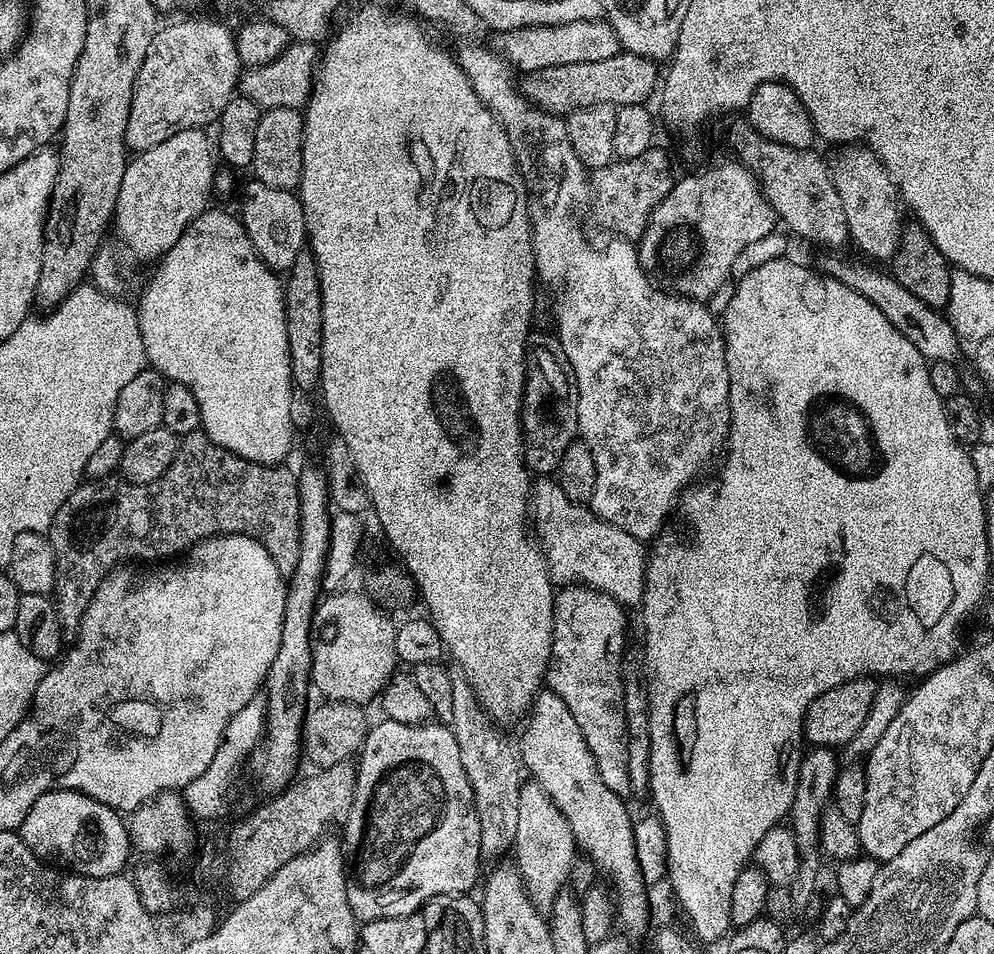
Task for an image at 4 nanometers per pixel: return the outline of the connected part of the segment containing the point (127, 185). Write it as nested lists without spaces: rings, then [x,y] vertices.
[[[204,128],[182,130],[158,146],[133,155],[116,199],[114,229],[120,240],[140,260],[152,260],[174,246],[186,226],[209,207],[208,195],[214,192],[214,169],[218,156]]]

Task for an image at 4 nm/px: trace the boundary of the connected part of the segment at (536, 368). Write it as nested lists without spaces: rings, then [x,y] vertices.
[[[549,334],[544,344],[535,344],[526,352],[528,369],[524,382],[524,405],[520,407],[520,423],[524,426],[524,462],[533,473],[552,474],[559,469],[566,446],[577,439],[580,430],[578,390],[559,336]]]

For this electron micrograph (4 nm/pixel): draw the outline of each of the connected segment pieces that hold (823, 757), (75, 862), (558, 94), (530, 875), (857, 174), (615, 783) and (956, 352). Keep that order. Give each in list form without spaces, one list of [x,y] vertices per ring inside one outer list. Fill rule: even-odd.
[[[812,746],[801,755],[798,761],[800,773],[790,813],[790,827],[796,839],[796,845],[803,851],[800,854],[798,874],[794,874],[794,882],[787,885],[791,904],[796,910],[814,900],[817,895],[816,875],[820,872],[820,860],[822,861],[821,853],[816,849],[820,842],[820,815],[824,813],[825,808],[829,807],[832,800],[832,788],[836,784],[838,771],[836,756],[837,753],[833,749]]]
[[[58,788],[39,796],[20,823],[18,834],[39,860],[77,876],[118,876],[128,864],[130,841],[125,817],[73,788]]]
[[[621,50],[614,58],[602,58],[602,62],[578,62],[570,66],[546,66],[546,70],[534,70],[519,81],[518,87],[523,96],[543,112],[557,114],[575,112],[578,108],[595,104],[644,104],[655,88],[657,91],[656,68],[657,61]]]
[[[535,782],[521,783],[520,793],[518,794],[518,834],[514,845],[514,867],[524,880],[524,888],[528,892],[528,897],[532,900],[535,908],[547,910],[552,907],[554,898],[560,891],[565,889],[570,874],[570,866],[578,857],[576,839],[570,830],[570,822],[554,806],[554,802],[542,790],[542,786]]]
[[[855,144],[847,145],[839,152],[832,162],[832,181],[846,213],[849,239],[865,253],[862,253],[865,257],[870,256],[868,258],[873,261],[891,261],[898,251],[904,229],[899,188],[874,150]]]
[[[569,583],[555,593],[554,618],[552,619],[552,660],[548,664],[546,677],[547,687],[566,706],[570,706],[570,714],[574,714],[574,722],[582,730],[586,738],[586,746],[590,746],[590,754],[594,754],[594,762],[598,766],[598,774],[602,774],[602,782],[614,790],[614,794],[628,798],[633,795],[630,786],[630,769],[628,763],[628,731],[626,730],[626,714],[624,713],[624,677],[622,665],[628,640],[628,616],[625,605],[622,605],[606,592],[598,592],[586,584]]]
[[[836,250],[824,255],[828,256],[821,258],[820,265],[818,265],[819,271],[825,276],[850,286],[850,290],[862,294],[862,298],[874,302],[874,306],[878,306],[878,310],[882,310],[882,314],[886,314],[886,319],[894,326],[894,330],[898,330],[906,338],[910,338],[910,342],[914,342],[914,346],[918,346],[918,350],[924,355],[925,360],[929,362],[945,360],[951,364],[959,361],[962,340],[956,335],[955,326],[943,311],[931,308],[921,298],[915,297],[910,290],[906,290],[905,286],[900,285],[892,274],[883,276],[878,269],[871,268],[871,266],[876,266],[863,259],[860,261],[855,260],[852,256],[840,256],[844,254]]]

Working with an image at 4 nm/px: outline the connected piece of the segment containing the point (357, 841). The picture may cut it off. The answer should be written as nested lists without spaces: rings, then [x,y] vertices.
[[[387,718],[381,721],[369,727],[364,747],[358,753],[354,802],[342,824],[346,898],[360,922],[408,916],[436,896],[471,893],[476,879],[477,884],[481,879],[476,803],[451,727],[440,722],[407,724]]]

